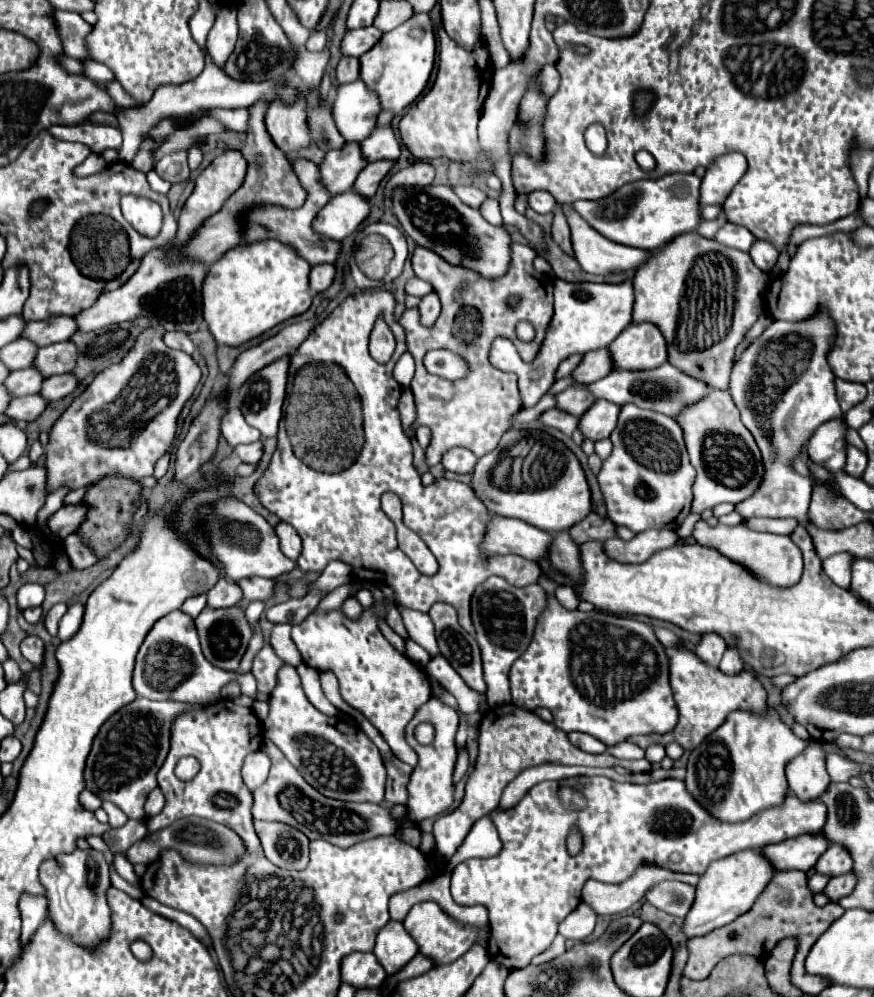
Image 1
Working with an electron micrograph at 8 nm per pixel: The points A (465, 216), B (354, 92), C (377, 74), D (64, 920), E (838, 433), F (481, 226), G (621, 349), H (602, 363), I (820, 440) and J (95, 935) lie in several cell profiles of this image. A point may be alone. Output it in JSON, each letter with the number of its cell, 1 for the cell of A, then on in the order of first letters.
{"A":1,"B":2,"C":3,"D":4,"E":5,"F":1,"G":6,"H":7,"I":5,"J":4}

